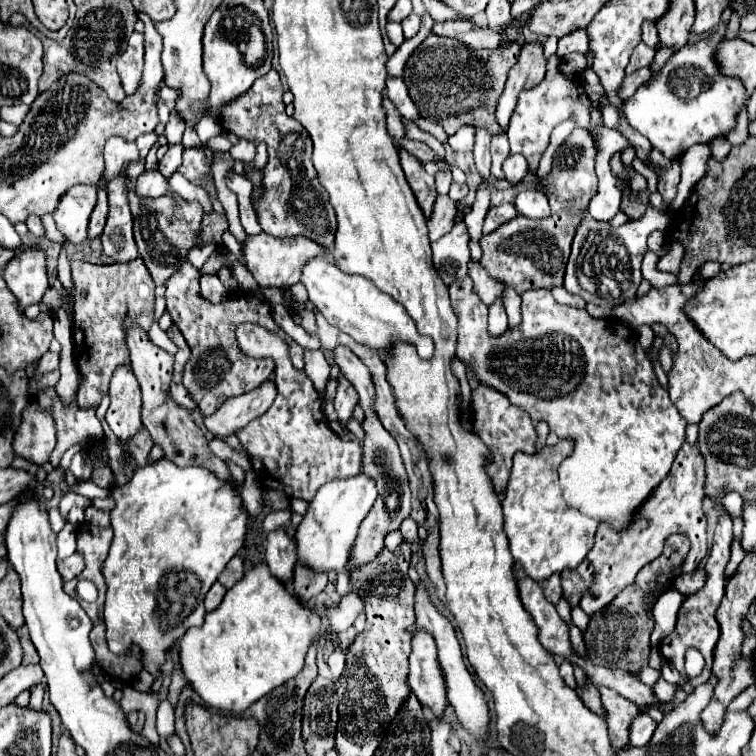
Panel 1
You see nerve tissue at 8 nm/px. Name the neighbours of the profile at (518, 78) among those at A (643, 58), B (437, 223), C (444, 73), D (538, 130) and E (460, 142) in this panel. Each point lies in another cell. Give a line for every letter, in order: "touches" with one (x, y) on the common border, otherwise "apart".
A: apart
B: apart
C: touches (502, 91)
D: touches (521, 92)
E: apart

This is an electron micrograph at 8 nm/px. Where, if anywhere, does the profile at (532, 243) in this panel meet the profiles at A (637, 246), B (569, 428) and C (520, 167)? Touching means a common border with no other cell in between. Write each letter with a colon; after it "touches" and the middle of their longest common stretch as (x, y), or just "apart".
A: touches (570, 250)
B: touches (535, 288)
C: apart

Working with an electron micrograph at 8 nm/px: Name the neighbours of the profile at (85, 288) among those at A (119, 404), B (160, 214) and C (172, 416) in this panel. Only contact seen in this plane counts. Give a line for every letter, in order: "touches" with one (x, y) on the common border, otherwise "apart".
A: touches (112, 373)
B: touches (147, 269)
C: touches (125, 336)

